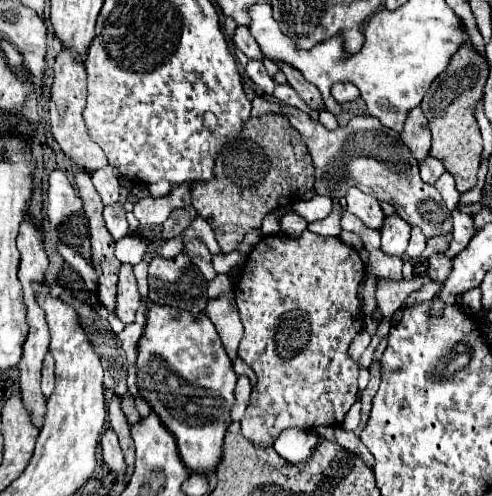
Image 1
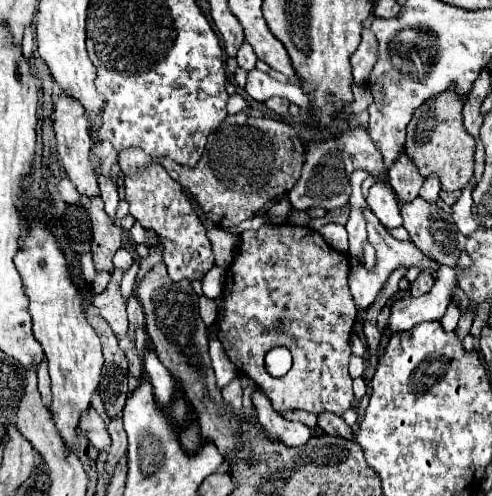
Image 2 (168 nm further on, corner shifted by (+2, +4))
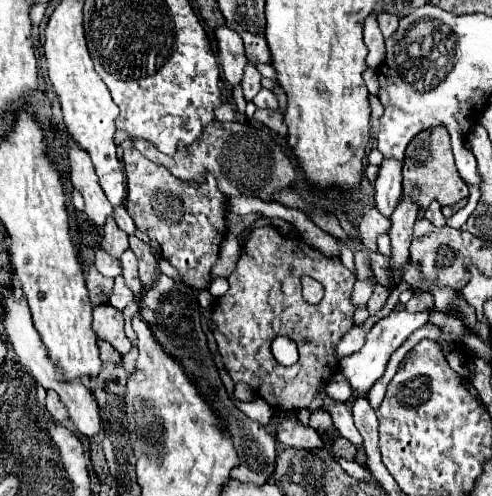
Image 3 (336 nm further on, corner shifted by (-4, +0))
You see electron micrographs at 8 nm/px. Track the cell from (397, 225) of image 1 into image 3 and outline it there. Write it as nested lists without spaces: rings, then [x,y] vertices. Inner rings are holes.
[[[384,160],[378,172],[378,180],[374,182],[374,190],[374,202],[378,212],[390,218],[394,206],[402,196],[402,164],[394,160]]]

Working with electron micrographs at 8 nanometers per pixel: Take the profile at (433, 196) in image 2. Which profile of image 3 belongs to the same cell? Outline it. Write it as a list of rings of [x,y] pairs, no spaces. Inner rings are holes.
[[[438,200],[430,202],[430,206],[424,210],[424,218],[428,218],[430,222],[434,222],[436,226],[444,226],[446,224],[446,218],[442,214],[442,206],[438,204]]]

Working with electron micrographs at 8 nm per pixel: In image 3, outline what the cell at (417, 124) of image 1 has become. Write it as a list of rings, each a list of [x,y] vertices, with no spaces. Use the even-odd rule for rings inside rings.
[[[402,198],[394,210],[394,214],[390,216],[392,220],[392,228],[390,228],[390,240],[392,240],[392,256],[390,262],[394,262],[394,266],[402,266],[406,264],[408,254],[408,246],[412,242],[412,228],[414,222],[420,214],[420,206],[418,202],[414,202],[414,198]]]

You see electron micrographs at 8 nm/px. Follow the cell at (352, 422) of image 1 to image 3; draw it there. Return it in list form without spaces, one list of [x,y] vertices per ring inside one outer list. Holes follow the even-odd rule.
[[[340,402],[338,406],[334,406],[334,410],[328,410],[328,412],[332,414],[334,426],[336,426],[336,430],[340,432],[340,436],[344,436],[346,440],[354,442],[356,448],[360,448],[360,446],[362,446],[362,436],[360,436],[360,432],[358,432],[356,426],[354,426],[354,418],[352,418],[350,408]]]

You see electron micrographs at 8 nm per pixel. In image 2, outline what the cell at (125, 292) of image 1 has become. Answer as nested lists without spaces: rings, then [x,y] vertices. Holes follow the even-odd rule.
[[[114,270],[112,272],[112,280],[108,284],[108,288],[94,296],[92,306],[98,310],[98,314],[110,324],[112,332],[120,338],[126,334],[128,330],[128,320],[126,320],[126,304],[122,300],[120,294],[120,280],[122,280],[122,272]]]

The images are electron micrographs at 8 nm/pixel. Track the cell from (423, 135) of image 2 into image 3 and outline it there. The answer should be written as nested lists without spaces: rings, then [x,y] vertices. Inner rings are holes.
[[[434,126],[414,136],[410,146],[406,148],[402,174],[404,174],[402,196],[414,196],[414,200],[422,206],[422,210],[430,204],[432,198],[438,198],[442,206],[452,206],[468,196],[468,186],[456,170],[452,146],[450,146],[450,134],[444,126]]]

